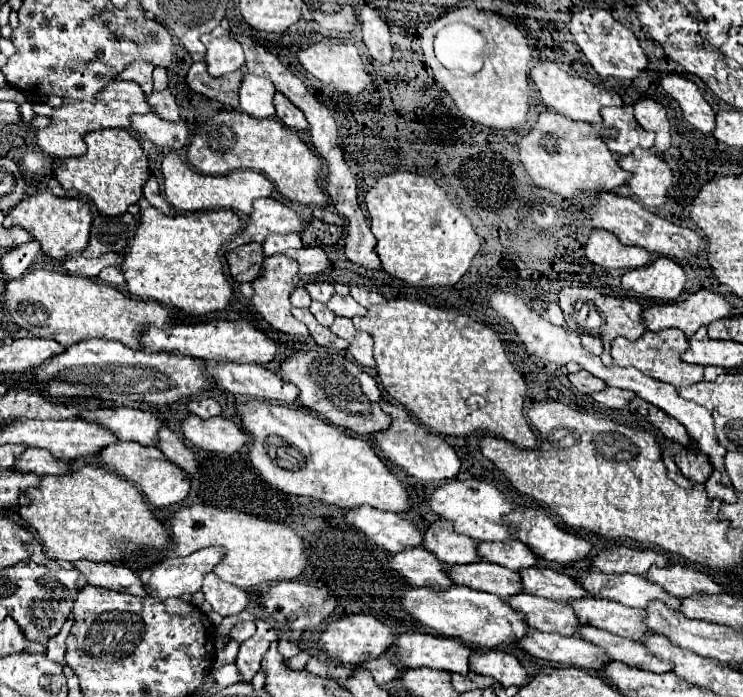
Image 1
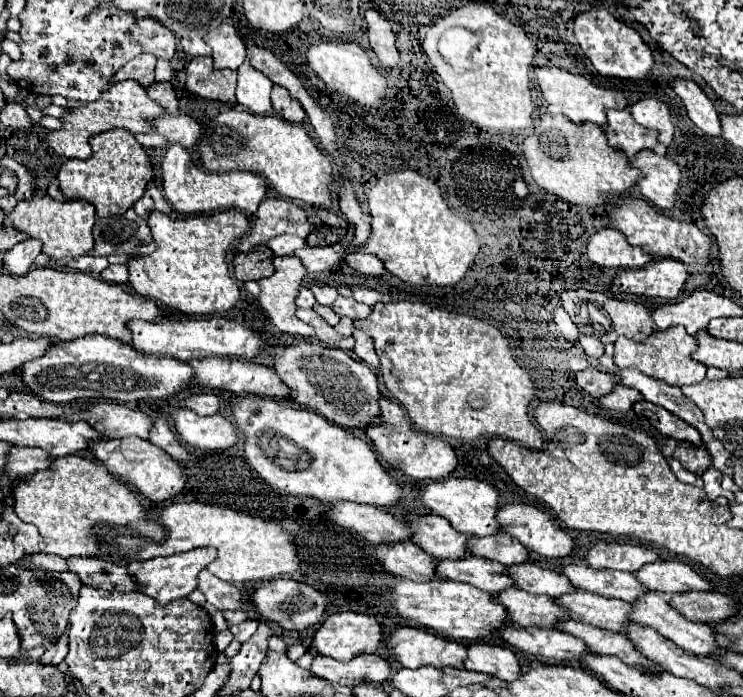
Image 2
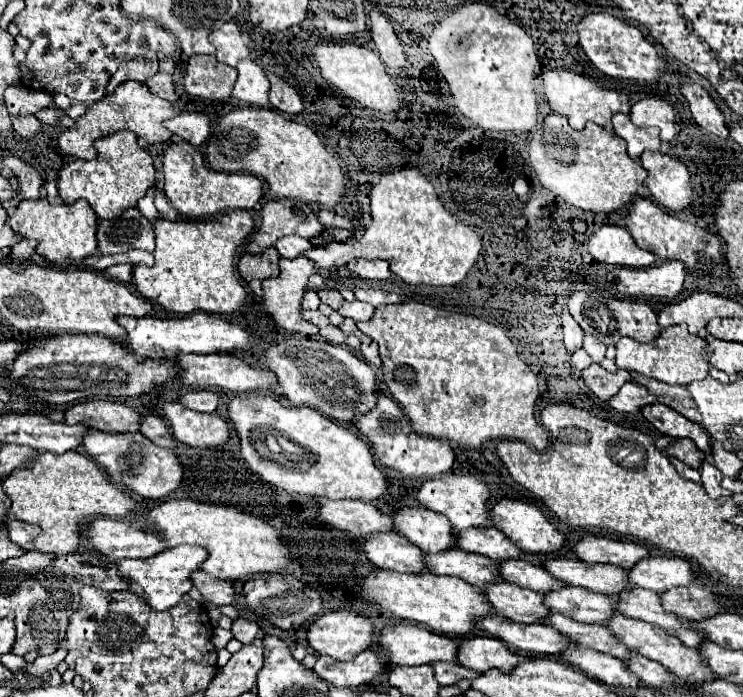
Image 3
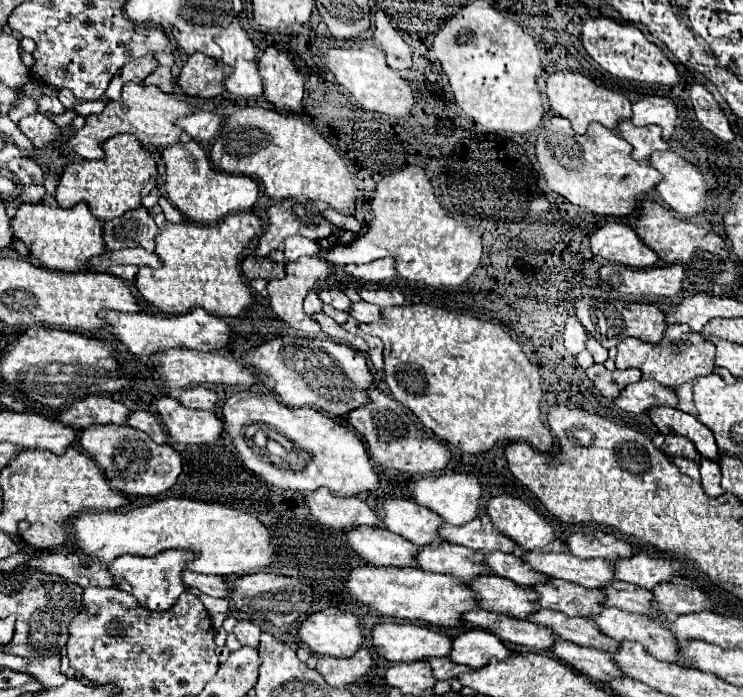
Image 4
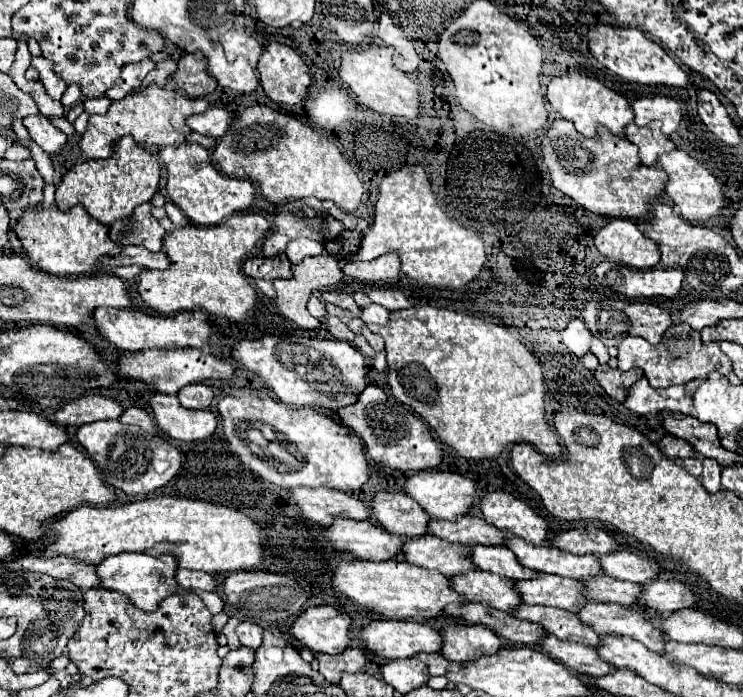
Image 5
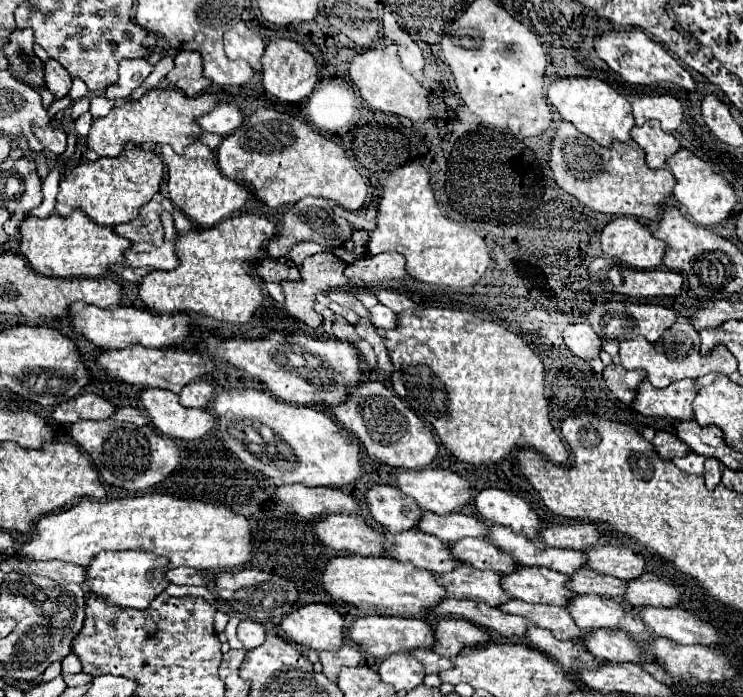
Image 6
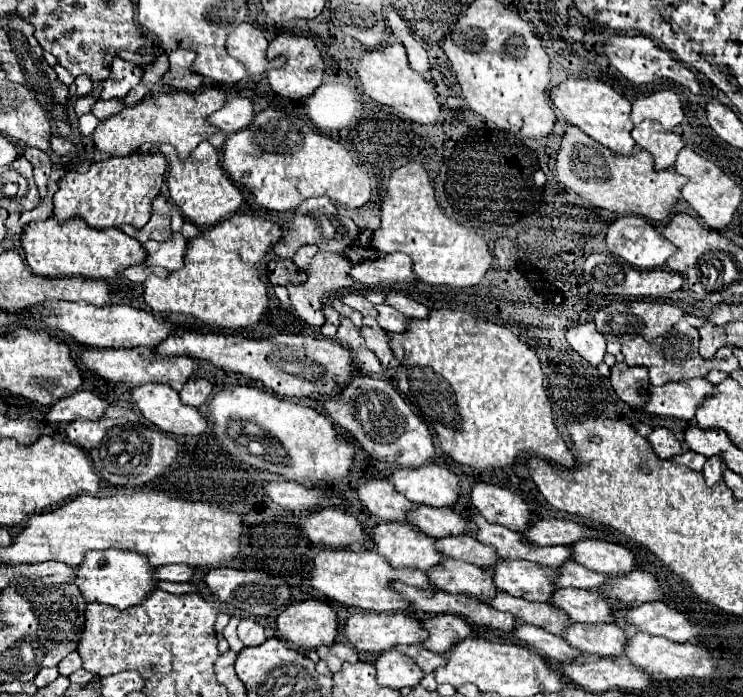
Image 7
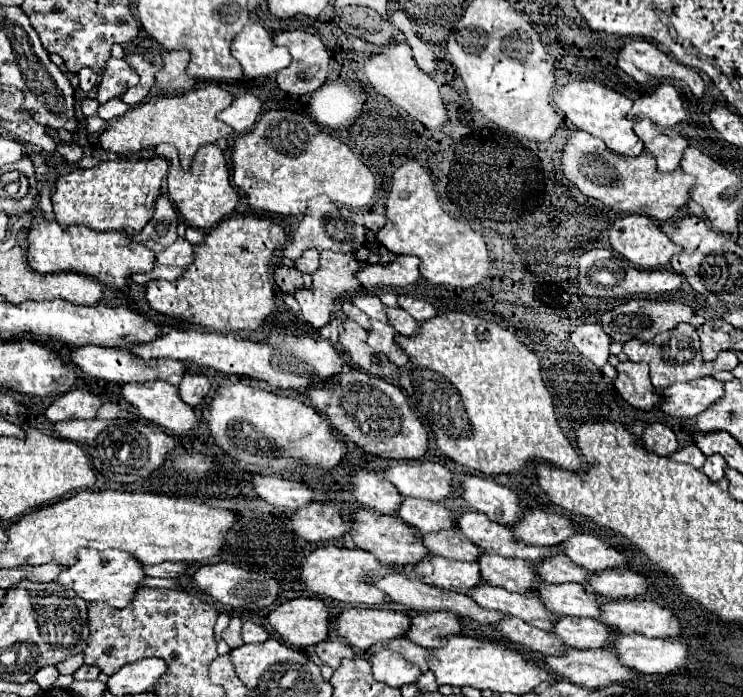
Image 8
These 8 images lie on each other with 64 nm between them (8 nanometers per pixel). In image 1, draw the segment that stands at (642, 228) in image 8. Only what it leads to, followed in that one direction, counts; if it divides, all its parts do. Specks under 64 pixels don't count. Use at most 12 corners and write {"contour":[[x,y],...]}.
{"contour":[[594,230],[586,244],[602,268],[640,268],[650,254],[624,246],[612,232]]}

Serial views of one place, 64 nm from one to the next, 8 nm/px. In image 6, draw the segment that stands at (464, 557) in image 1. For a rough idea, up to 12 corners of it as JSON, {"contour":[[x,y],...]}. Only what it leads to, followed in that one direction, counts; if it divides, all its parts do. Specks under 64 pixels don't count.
{"contour":[[374,484],[364,498],[386,530],[418,526],[422,510],[398,488]]}

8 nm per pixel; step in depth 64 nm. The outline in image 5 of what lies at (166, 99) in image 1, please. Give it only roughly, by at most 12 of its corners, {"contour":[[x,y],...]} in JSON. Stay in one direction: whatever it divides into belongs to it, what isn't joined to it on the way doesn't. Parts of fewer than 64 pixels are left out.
{"contour":[[172,58],[160,60],[144,78],[140,90],[152,84],[164,86],[176,70]]}

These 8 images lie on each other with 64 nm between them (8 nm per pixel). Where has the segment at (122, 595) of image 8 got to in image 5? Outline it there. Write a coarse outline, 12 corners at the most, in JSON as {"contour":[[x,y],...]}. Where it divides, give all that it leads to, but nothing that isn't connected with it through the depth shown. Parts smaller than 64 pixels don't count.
{"contour":[[140,552],[96,564],[100,588],[152,612],[174,594],[174,556]]}

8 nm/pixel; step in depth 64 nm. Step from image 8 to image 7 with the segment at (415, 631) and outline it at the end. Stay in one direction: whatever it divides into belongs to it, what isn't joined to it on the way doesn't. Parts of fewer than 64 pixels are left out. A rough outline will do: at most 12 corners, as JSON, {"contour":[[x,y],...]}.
{"contour":[[454,614],[420,620],[428,630],[424,648],[444,654],[456,640],[472,636]]}

